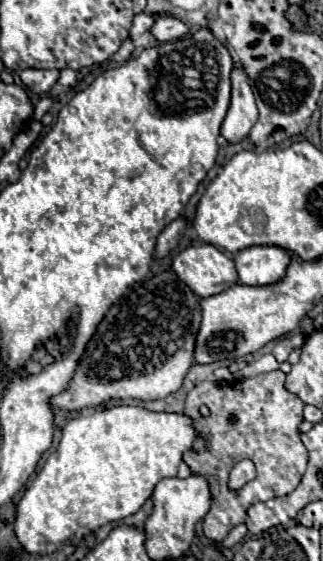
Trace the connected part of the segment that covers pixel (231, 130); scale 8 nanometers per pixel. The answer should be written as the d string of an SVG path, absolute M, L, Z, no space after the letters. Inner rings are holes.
M234 67L230 73L232 79L232 97L230 109L222 123L222 135L230 143L238 143L248 137L252 125L258 121L258 109L254 101L254 93L250 89L248 77L242 67Z

